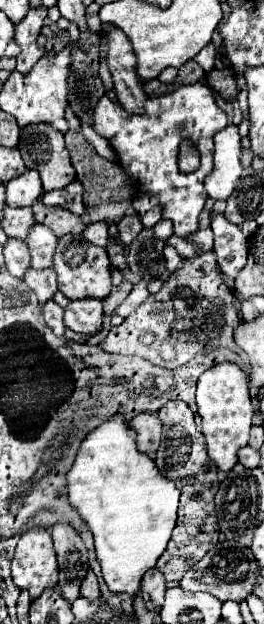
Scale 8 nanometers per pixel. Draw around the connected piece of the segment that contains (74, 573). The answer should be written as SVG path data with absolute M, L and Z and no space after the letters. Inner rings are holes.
M57 522L51 528L55 552L59 560L59 590L67 596L69 602L79 598L79 586L89 570L87 548L79 532L69 522Z

